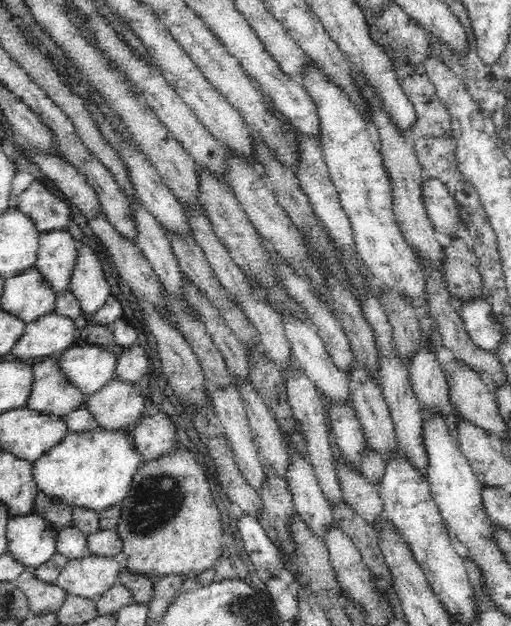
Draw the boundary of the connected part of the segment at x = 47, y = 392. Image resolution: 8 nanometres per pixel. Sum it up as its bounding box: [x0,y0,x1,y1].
[28,355,87,417]

